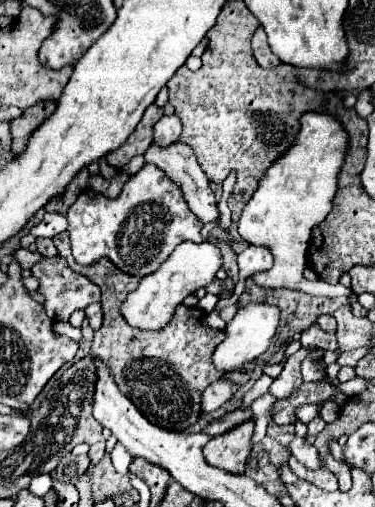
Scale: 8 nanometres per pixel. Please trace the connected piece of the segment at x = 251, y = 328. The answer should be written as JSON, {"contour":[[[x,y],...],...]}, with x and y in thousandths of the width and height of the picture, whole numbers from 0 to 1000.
{"contour":[[[664,600],[664,604],[648,604],[627,619],[627,627],[605,639],[605,647],[600,647],[605,667],[579,682],[579,690],[568,698],[573,726],[589,726],[589,730],[643,730],[648,718],[675,714],[680,706],[691,706],[717,686],[717,675],[733,663],[739,639],[744,639],[744,611],[739,607],[728,607],[717,600]]]}

